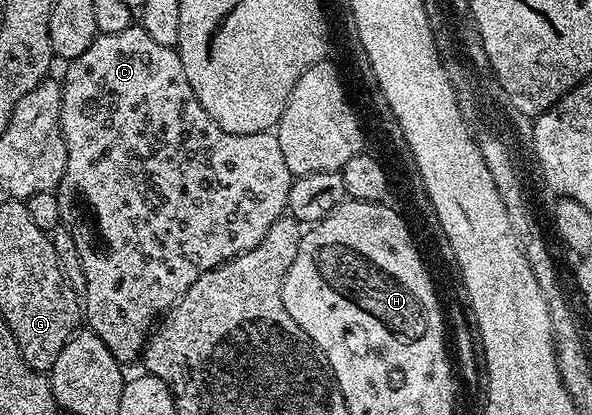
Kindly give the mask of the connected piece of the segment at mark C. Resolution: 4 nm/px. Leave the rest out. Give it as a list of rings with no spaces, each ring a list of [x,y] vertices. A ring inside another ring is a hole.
[[[133,26],[127,28],[122,30],[122,34],[97,35],[96,41],[86,50],[82,50],[82,54],[78,54],[78,58],[70,61],[65,68],[68,69],[64,72],[64,80],[62,79],[60,129],[66,142],[66,170],[62,174],[62,182],[57,186],[55,193],[58,198],[61,225],[70,230],[70,234],[74,238],[74,246],[78,246],[78,254],[82,258],[82,270],[84,271],[82,312],[86,317],[87,327],[94,334],[98,334],[98,338],[102,338],[102,342],[106,342],[110,354],[114,354],[116,360],[121,362],[127,362],[127,360],[139,361],[154,325],[167,313],[169,308],[175,306],[184,297],[186,290],[190,290],[190,286],[194,286],[194,282],[198,282],[198,278],[202,278],[202,274],[206,274],[206,270],[214,270],[219,264],[225,264],[228,260],[233,260],[235,256],[241,256],[246,250],[254,250],[254,246],[258,246],[258,242],[262,242],[262,238],[266,238],[270,226],[274,226],[274,222],[278,222],[278,218],[288,212],[288,202],[292,199],[292,181],[294,177],[290,166],[286,166],[286,157],[282,154],[282,146],[278,142],[275,131],[259,132],[258,134],[230,134],[226,130],[222,130],[222,126],[218,126],[218,122],[214,122],[214,118],[210,118],[210,114],[206,114],[206,110],[202,110],[202,102],[198,102],[198,98],[190,86],[190,78],[186,78],[186,70],[182,70],[179,51],[176,48],[167,48],[158,42],[154,42],[154,38],[150,38],[150,34],[146,34],[146,30],[142,27]]]

